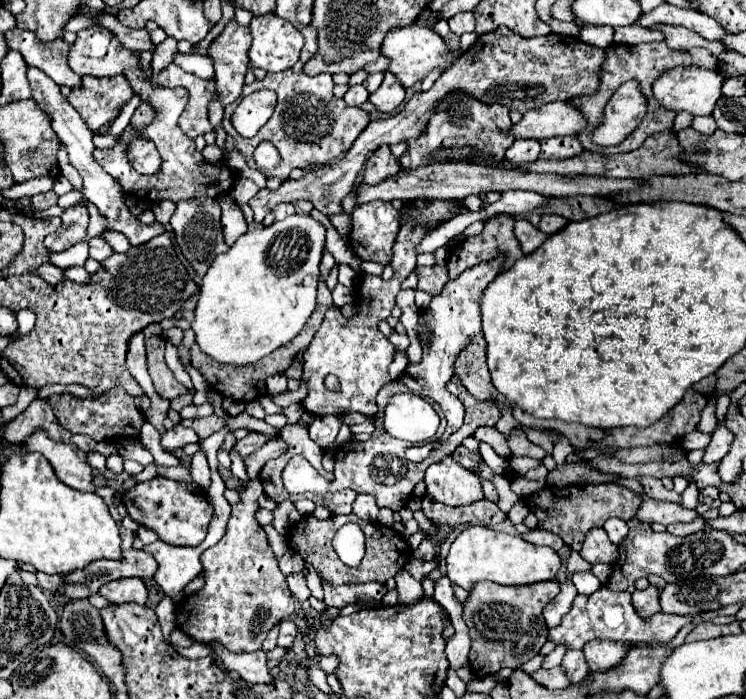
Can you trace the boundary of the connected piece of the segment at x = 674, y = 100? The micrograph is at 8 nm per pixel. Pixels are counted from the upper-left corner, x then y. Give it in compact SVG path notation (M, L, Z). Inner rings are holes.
M672 67L668 73L662 73L654 83L652 83L652 93L656 101L672 111L690 111L692 115L710 115L716 101L722 97L722 83L724 75L714 69L704 69L704 67Z

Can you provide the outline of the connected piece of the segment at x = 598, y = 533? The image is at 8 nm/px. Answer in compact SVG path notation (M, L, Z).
M592 529L592 531L588 531L588 535L582 543L580 555L584 561L588 561L592 565L594 563L614 565L616 557L618 557L618 547L608 539L604 529Z

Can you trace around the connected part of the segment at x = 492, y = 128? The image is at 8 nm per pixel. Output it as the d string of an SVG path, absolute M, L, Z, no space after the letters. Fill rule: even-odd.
M454 91L448 93L446 97L440 99L438 105L434 105L434 113L428 119L428 129L424 129L424 133L418 139L410 139L408 149L404 151L404 155L400 157L400 163L404 167L422 167L428 163L428 157L432 151L440 149L440 147L464 147L464 145L472 145L478 149L478 155L482 157L492 157L496 161L504 159L504 151L508 149L508 145L512 145L512 139L506 139L502 131L512 127L512 121L508 117L508 107L506 105L486 105L462 91Z

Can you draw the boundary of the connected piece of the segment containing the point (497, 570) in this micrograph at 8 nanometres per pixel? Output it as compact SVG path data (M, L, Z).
M476 525L464 529L456 537L446 557L446 567L450 581L468 591L476 581L482 579L488 579L498 585L530 585L540 581L554 581L560 569L560 557L550 547L526 543L520 535L508 535Z

